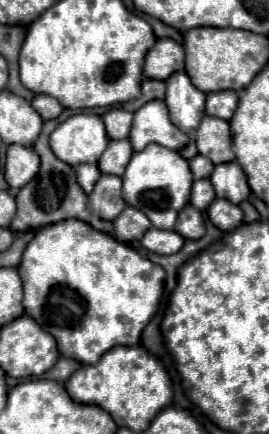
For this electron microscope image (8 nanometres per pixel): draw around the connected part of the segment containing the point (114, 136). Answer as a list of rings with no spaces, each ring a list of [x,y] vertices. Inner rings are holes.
[[[112,108],[108,110],[102,120],[104,120],[104,126],[106,126],[106,136],[110,140],[122,140],[122,138],[128,138],[130,134],[130,126],[132,126],[132,118],[134,114],[132,112],[126,112],[122,108]]]

